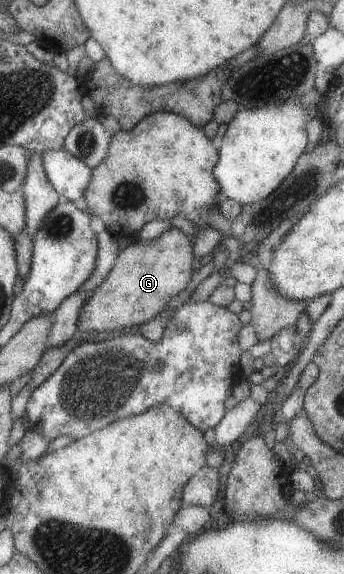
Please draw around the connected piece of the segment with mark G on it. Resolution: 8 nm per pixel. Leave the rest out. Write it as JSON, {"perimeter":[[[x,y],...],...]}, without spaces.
{"perimeter":[[[176,227],[167,228],[151,240],[138,239],[119,252],[108,275],[92,290],[92,295],[81,307],[77,328],[80,331],[105,332],[147,322],[157,316],[169,300],[185,290],[191,274],[196,269],[196,263],[191,239]]]}

